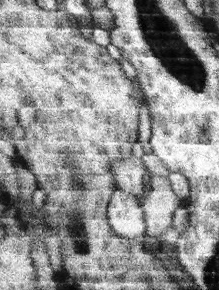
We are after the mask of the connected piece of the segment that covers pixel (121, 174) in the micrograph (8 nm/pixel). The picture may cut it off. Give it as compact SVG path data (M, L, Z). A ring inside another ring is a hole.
M130 156L112 163L114 164L114 176L119 190L124 190L137 198L145 195L150 174L142 158Z

